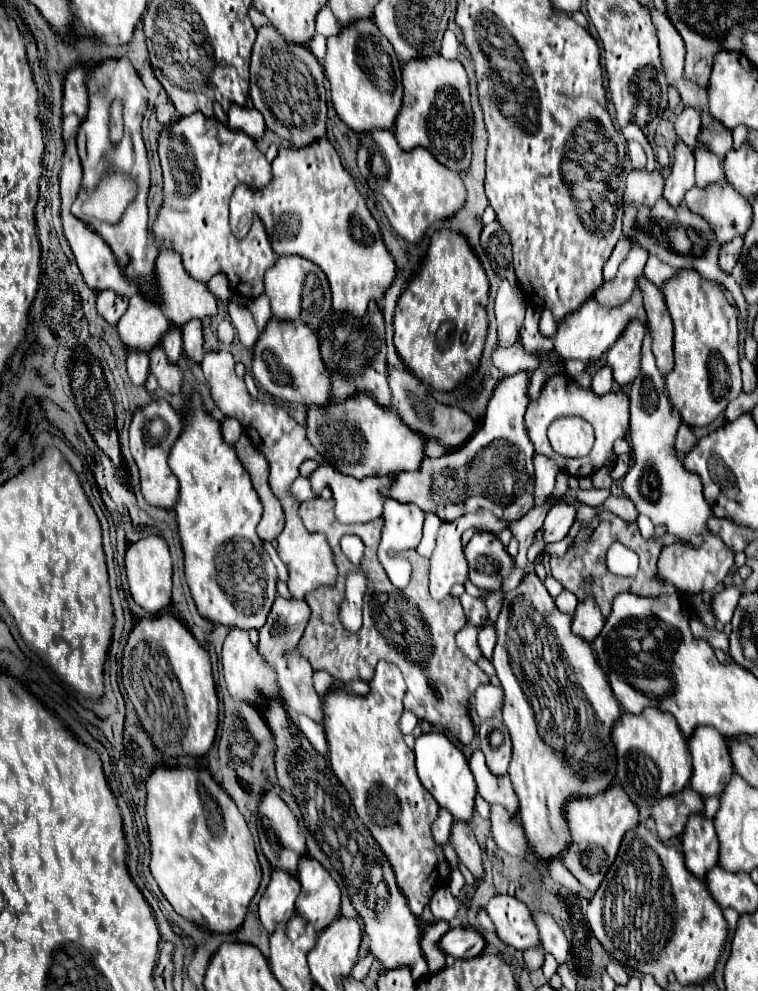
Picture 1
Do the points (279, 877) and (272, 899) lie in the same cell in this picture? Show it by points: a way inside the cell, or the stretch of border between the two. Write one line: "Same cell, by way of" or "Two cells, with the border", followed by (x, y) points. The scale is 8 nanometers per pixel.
Same cell, by way of (275, 888)

